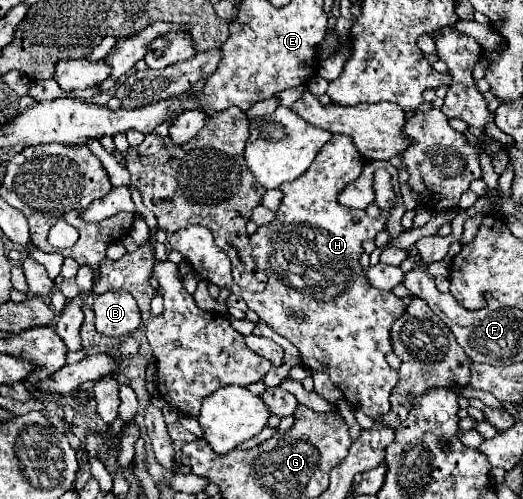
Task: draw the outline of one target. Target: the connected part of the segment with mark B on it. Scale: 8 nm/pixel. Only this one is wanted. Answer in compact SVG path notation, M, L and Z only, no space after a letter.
M109 290L95 298L95 328L107 336L127 336L141 324L137 302L129 292Z

